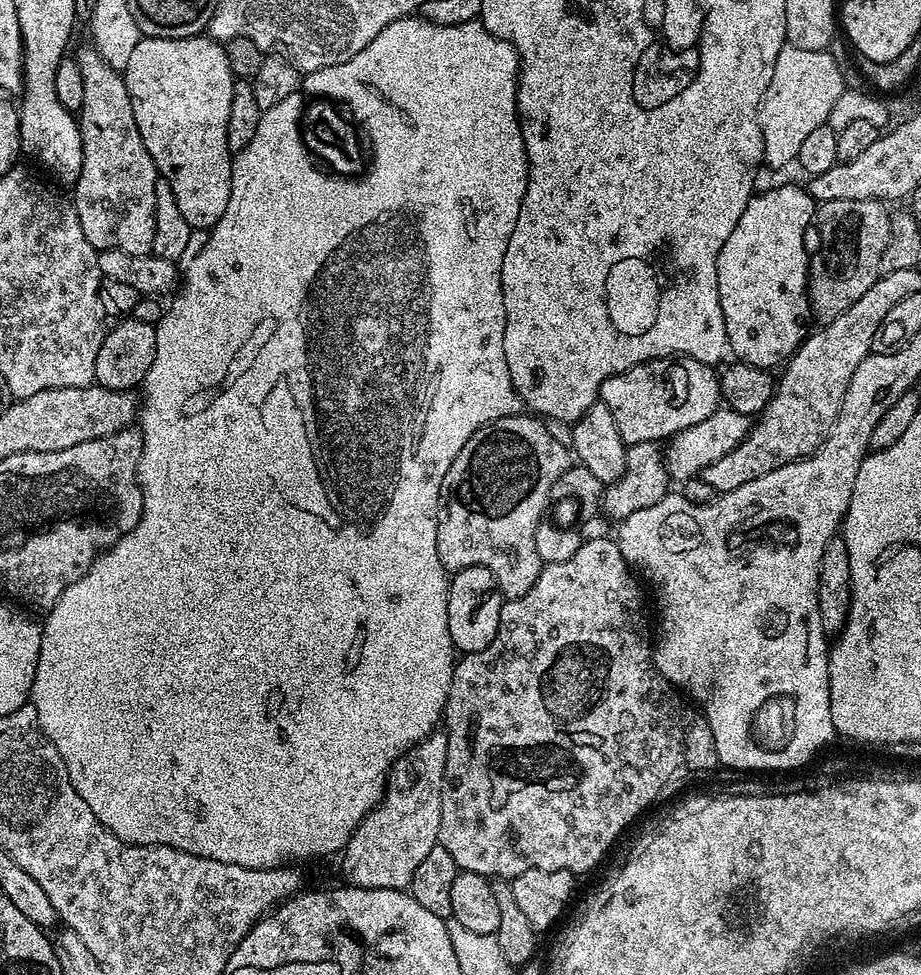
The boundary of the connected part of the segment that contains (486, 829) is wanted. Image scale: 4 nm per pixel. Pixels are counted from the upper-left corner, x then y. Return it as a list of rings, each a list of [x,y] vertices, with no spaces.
[[[604,536],[598,537],[597,540],[585,539],[578,546],[577,553],[572,555],[571,558],[566,558],[566,562],[544,564],[538,574],[537,581],[534,582],[534,586],[526,594],[513,600],[505,599],[502,606],[502,614],[498,618],[498,634],[494,634],[494,642],[490,642],[490,646],[486,646],[486,650],[469,652],[461,655],[455,661],[452,669],[450,690],[448,691],[448,701],[444,707],[444,715],[442,717],[442,728],[448,737],[448,741],[446,742],[446,770],[444,771],[444,781],[440,791],[442,794],[442,822],[440,823],[438,843],[446,850],[450,850],[450,858],[454,858],[459,871],[473,872],[474,874],[482,874],[489,878],[499,878],[509,882],[518,874],[526,874],[526,870],[566,870],[573,874],[588,872],[611,850],[612,843],[663,794],[664,787],[667,784],[672,784],[675,780],[680,780],[683,776],[690,775],[691,772],[708,772],[712,767],[717,767],[718,761],[714,750],[714,738],[710,734],[710,726],[706,722],[703,712],[693,707],[675,686],[656,669],[656,665],[652,662],[652,648],[649,641],[648,644],[644,641],[644,628],[640,625],[639,612],[644,608],[644,600],[640,597],[639,583],[641,584],[641,581],[634,575],[633,569],[629,568],[627,562],[622,558],[622,550],[616,545],[615,539],[608,537],[607,540]]]

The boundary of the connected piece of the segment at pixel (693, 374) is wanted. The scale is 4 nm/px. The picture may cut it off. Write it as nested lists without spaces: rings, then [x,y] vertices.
[[[672,358],[648,360],[625,372],[615,372],[600,384],[599,403],[610,409],[618,434],[622,434],[625,445],[630,445],[651,440],[667,441],[682,430],[710,418],[710,414],[721,407],[722,401],[720,381],[713,365]]]

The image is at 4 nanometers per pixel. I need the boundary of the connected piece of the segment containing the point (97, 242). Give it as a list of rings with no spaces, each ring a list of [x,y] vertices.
[[[87,47],[74,56],[82,70],[82,106],[78,113],[82,138],[82,174],[74,186],[78,222],[82,222],[82,234],[86,234],[86,242],[90,242],[90,246],[97,250],[149,254],[154,246],[154,190],[158,179],[154,158],[150,158],[142,142],[142,134],[138,134],[123,75],[117,69],[111,68],[95,47]]]

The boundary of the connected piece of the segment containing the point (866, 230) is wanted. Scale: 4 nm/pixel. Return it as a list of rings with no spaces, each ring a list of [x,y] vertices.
[[[859,200],[858,202],[823,202],[817,207],[816,215],[811,226],[810,248],[811,255],[808,258],[808,307],[811,315],[820,319],[821,325],[826,325],[834,318],[838,318],[838,314],[842,314],[842,310],[850,310],[850,306],[854,306],[854,302],[858,302],[858,298],[862,298],[862,294],[866,294],[866,290],[870,290],[870,286],[874,286],[874,282],[880,279],[882,273],[880,271],[880,256],[886,250],[888,239],[890,238],[890,212],[879,200]]]

